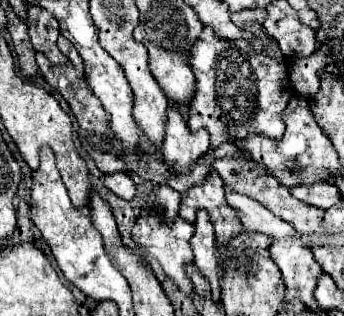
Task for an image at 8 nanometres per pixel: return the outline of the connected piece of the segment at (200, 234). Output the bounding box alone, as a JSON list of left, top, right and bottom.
[190,210,220,300]

